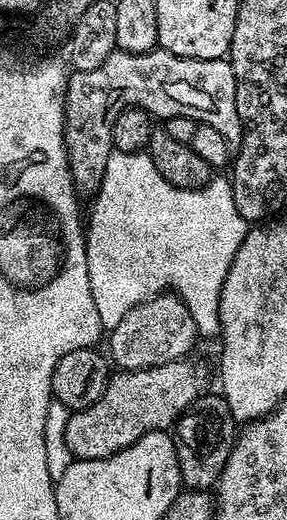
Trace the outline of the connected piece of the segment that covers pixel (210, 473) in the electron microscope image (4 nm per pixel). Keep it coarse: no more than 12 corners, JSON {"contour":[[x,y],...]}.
{"contour":[[204,394],[173,428],[182,487],[211,490],[229,462],[237,422]]}

